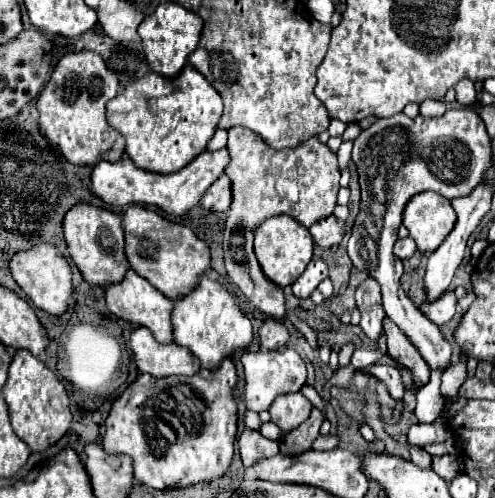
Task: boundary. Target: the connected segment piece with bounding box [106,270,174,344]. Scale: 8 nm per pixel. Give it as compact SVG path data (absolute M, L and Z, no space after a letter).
M128 270L120 284L106 286L106 306L114 316L128 320L132 324L140 324L140 326L150 328L158 342L162 342L162 344L174 342L174 332L172 332L172 322L170 322L170 314L174 308L172 300L166 298L162 292L158 292L158 288L154 288L148 280L136 276L136 272Z

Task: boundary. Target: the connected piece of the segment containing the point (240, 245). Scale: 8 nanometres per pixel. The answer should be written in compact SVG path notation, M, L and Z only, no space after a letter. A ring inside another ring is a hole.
M234 126L228 130L226 150L230 154L230 162L224 174L232 184L232 204L226 218L224 230L224 262L230 280L242 290L242 294L262 312L274 318L284 318L284 294L272 282L266 282L262 268L254 256L252 242L254 230L272 216L288 214L298 224L310 226L312 222L330 216L336 206L336 194L340 190L340 170L336 164L336 154L328 150L318 138L306 140L298 148L274 150L262 138L254 136L248 128ZM298 192L298 198L294 196Z

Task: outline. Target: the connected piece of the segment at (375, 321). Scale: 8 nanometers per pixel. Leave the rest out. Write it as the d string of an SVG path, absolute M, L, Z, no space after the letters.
M368 278L364 284L358 286L356 290L356 306L362 314L360 328L364 334L376 342L382 336L382 318L384 318L384 308L382 308L382 294L378 288L378 282L374 278Z

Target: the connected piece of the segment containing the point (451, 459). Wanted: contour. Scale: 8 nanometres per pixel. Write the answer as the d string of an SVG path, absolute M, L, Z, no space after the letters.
M436 456L432 458L432 470L450 482L456 474L460 474L460 460L458 456Z

